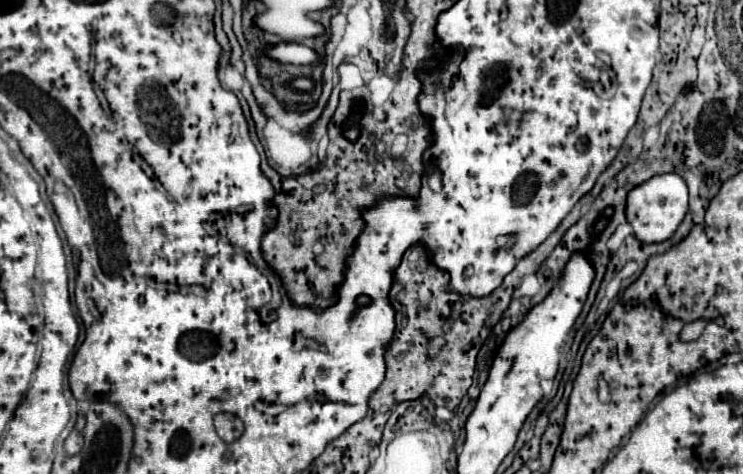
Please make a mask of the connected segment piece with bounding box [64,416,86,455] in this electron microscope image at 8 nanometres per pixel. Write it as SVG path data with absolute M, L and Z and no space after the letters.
M79 416L76 421L74 430L68 436L66 441L64 441L64 449L68 455L78 455L82 451L82 446L84 445L84 439L81 435L86 424L86 419L84 416Z

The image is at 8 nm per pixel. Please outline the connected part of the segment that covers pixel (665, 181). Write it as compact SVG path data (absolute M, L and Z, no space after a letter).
M664 173L654 175L652 179L644 181L642 185L634 187L628 193L628 205L626 205L626 217L628 223L634 229L634 235L642 243L660 243L674 235L676 227L684 219L688 211L688 187L678 173Z

